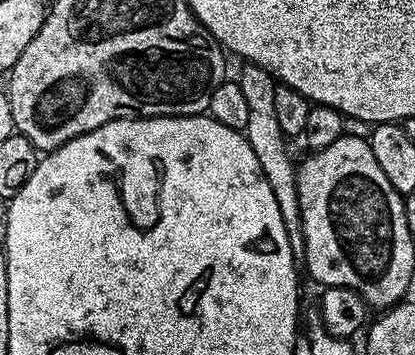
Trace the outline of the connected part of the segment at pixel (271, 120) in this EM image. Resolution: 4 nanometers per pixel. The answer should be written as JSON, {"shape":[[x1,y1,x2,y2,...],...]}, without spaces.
{"shape":[[244,64,241,67,238,81,242,93,246,96,246,128,242,133,244,139,250,144,250,148,254,148,254,156,258,156,262,176,266,176,266,184,270,184,270,192,274,192,274,200,278,200,278,212,282,212,282,220,286,224,292,253,300,256,304,253,304,237,300,223,296,166,288,155,289,143,285,139,282,128,278,128,278,116,274,109,274,92,278,83,270,72,262,68,251,64]]}

